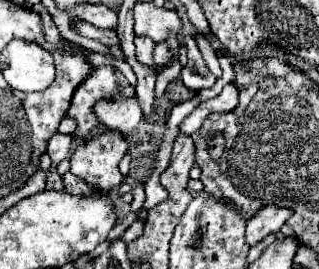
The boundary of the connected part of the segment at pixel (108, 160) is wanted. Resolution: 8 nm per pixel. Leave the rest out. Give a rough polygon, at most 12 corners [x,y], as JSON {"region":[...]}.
{"region":[[107,130],[79,146],[71,172],[101,192],[123,182],[127,142]]}

